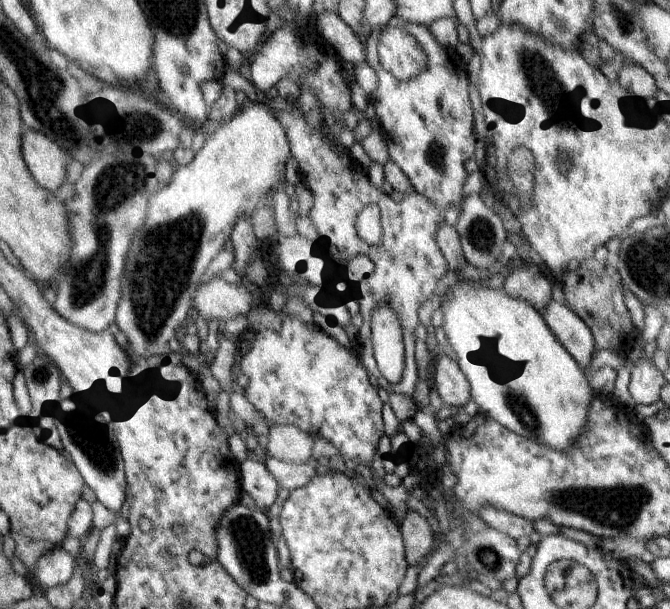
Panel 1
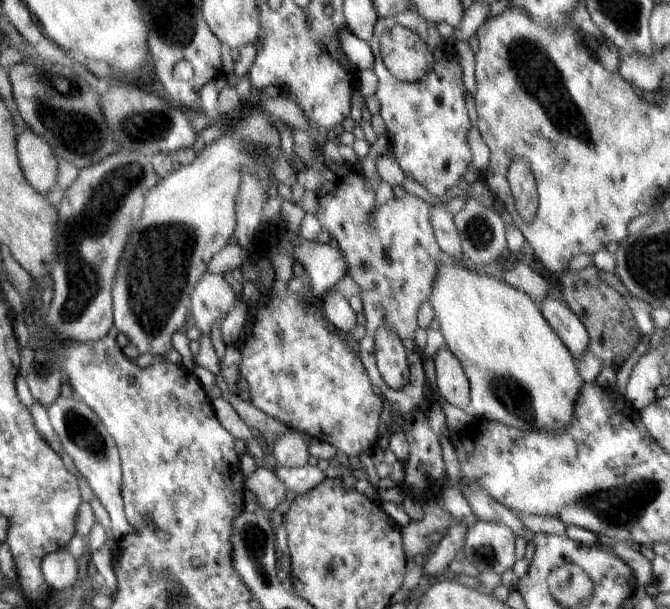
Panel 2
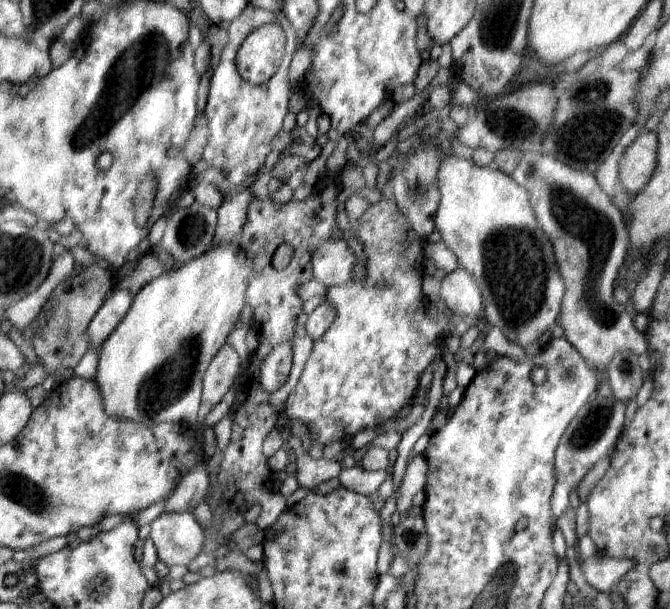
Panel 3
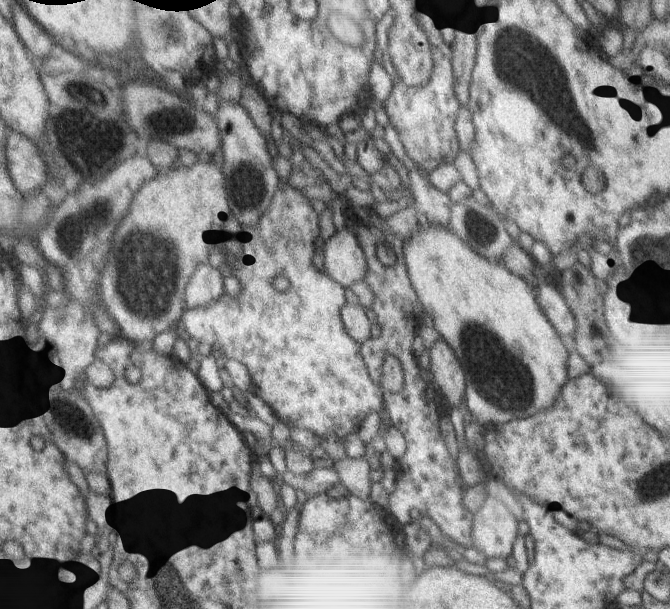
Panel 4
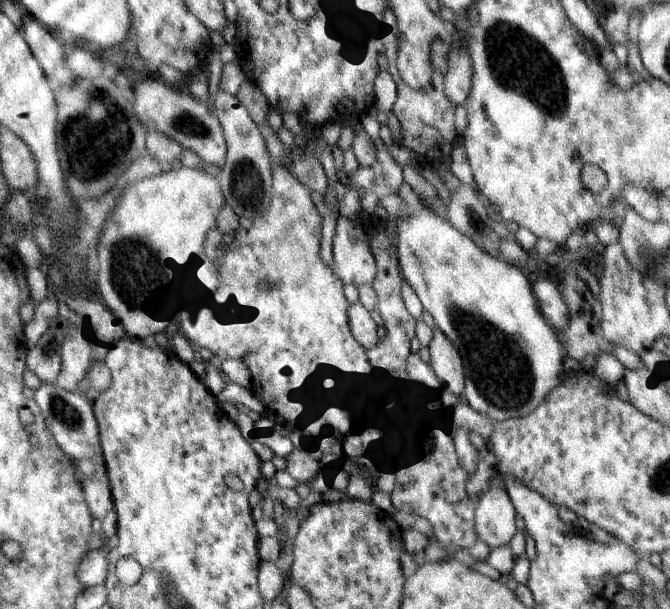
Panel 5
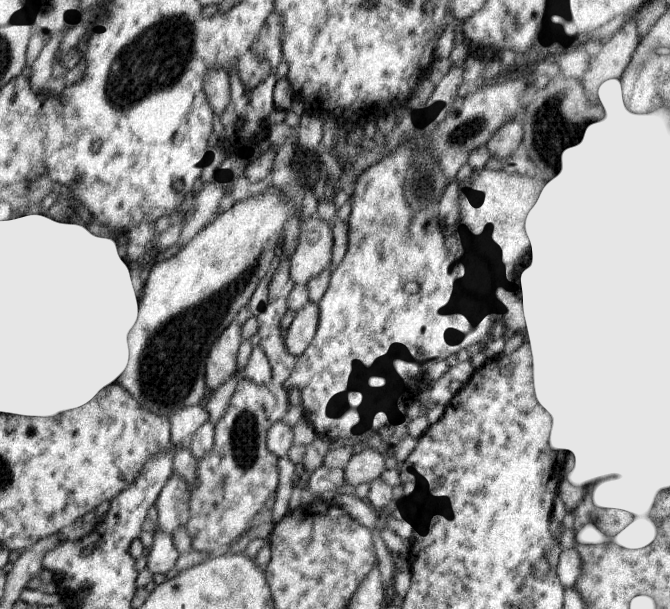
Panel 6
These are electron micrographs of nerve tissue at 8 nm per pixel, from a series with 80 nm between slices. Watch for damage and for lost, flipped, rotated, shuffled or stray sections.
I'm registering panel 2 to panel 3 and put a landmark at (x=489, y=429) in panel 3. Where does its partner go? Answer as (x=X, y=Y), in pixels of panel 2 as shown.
(x=180, y=429)

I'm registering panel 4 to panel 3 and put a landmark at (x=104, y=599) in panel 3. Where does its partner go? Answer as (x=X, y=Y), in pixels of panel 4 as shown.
(x=565, y=599)

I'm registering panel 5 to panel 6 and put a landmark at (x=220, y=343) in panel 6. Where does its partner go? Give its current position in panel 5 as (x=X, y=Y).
(x=449, y=343)

